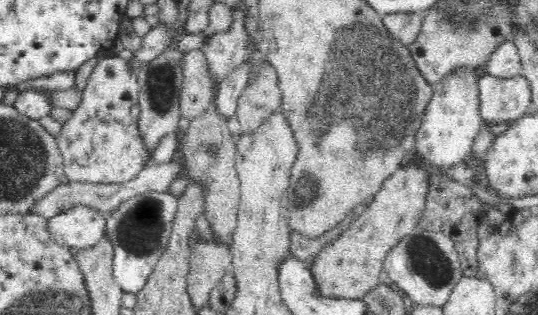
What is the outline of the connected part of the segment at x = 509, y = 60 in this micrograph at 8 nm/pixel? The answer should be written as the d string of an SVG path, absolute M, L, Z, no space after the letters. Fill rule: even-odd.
M504 42L499 49L491 52L481 72L499 79L522 75L522 63L514 42Z

